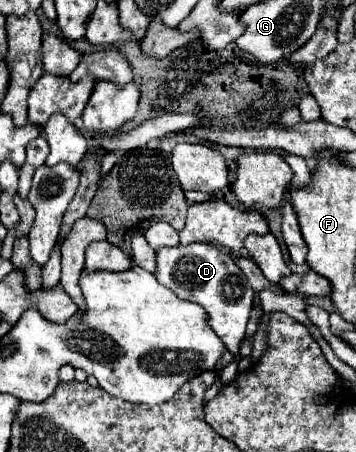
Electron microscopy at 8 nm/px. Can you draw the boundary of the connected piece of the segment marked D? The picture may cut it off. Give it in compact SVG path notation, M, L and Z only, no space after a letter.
M193 243L193 245L179 245L173 249L159 249L157 251L157 281L169 287L179 299L193 301L205 307L209 315L211 329L223 339L227 349L237 355L239 345L245 337L249 311L253 305L253 289L249 289L249 281L237 269L235 261L207 243Z

